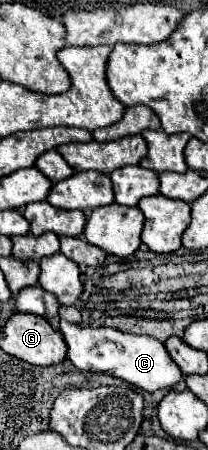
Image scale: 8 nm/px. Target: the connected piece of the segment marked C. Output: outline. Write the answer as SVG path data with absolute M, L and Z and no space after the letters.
M61 320L59 330L67 344L67 358L81 372L105 372L135 384L141 390L155 392L159 388L171 388L181 380L181 370L175 366L163 342L151 336L135 336L115 328L91 328L77 326Z

